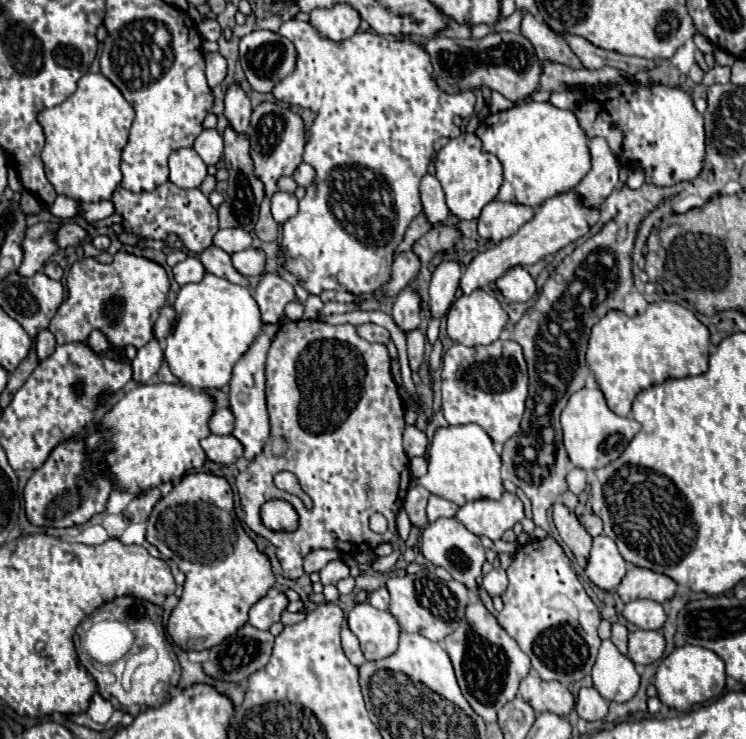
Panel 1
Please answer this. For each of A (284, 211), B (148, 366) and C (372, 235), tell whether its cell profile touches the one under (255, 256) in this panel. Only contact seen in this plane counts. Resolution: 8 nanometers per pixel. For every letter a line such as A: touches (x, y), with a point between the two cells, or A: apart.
A: apart
B: apart
C: apart

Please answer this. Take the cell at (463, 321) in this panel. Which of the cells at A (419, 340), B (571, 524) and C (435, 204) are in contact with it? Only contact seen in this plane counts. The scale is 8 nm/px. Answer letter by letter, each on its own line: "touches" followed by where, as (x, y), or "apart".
A: apart
B: apart
C: apart

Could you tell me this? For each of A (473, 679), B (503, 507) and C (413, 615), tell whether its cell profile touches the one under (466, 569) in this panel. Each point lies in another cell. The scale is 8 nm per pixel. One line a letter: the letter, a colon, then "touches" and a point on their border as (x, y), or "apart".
A: touches (488, 609)
B: touches (465, 527)
C: touches (465, 586)

